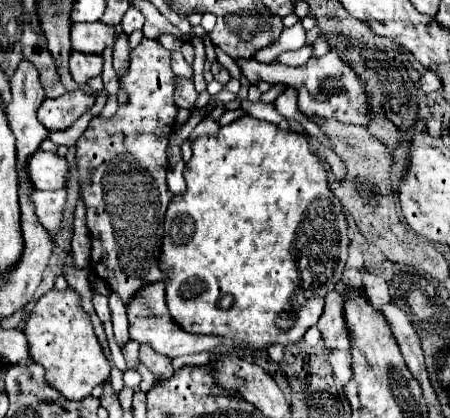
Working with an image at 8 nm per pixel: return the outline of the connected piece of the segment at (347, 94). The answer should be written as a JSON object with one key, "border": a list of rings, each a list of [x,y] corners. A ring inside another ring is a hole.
{"border":[[[329,51],[327,55],[319,59],[309,59],[301,67],[287,67],[281,63],[261,63],[257,59],[235,59],[239,69],[243,71],[243,77],[249,79],[249,83],[267,81],[267,83],[287,83],[299,91],[299,109],[309,115],[319,115],[323,119],[337,119],[341,123],[353,123],[367,127],[367,101],[363,93],[363,85],[355,77],[353,69],[339,57],[337,51]]]}

